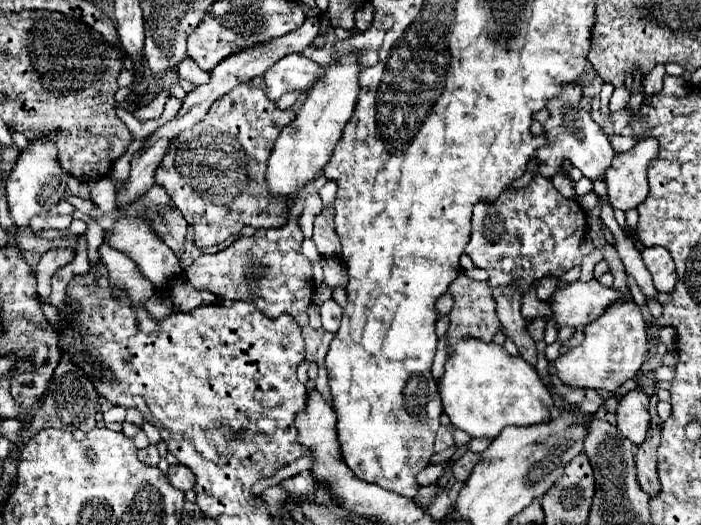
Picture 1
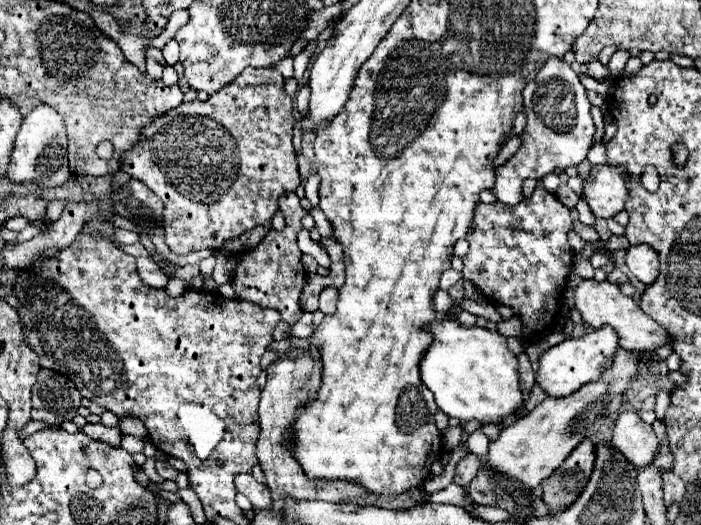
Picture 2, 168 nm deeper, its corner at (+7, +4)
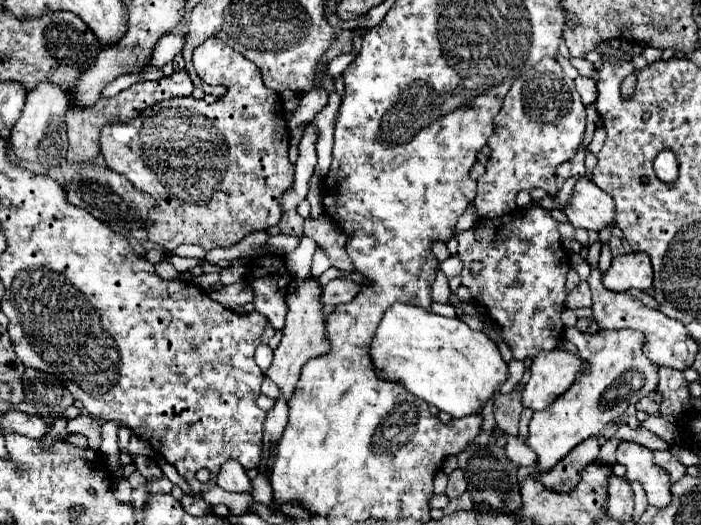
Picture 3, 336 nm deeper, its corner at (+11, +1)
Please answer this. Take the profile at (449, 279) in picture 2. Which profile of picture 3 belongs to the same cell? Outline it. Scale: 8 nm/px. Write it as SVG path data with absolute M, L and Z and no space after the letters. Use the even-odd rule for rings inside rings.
M452 255L452 257L444 259L444 261L440 261L440 269L444 271L444 275L446 275L446 277L454 277L454 275L460 275L460 271L462 271L462 263L460 263L460 257Z

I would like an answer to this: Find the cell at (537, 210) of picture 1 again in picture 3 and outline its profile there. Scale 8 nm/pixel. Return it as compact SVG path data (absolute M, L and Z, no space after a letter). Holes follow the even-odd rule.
M528 207L524 215L510 213L500 219L484 219L478 229L468 229L458 237L458 257L464 263L462 285L470 289L472 299L482 307L488 317L502 329L502 341L512 349L512 357L518 361L532 359L540 351L552 351L560 347L564 325L560 313L564 311L566 301L566 273L568 273L568 255L562 249L558 221L542 207ZM480 261L484 267L478 275L472 275L470 263Z

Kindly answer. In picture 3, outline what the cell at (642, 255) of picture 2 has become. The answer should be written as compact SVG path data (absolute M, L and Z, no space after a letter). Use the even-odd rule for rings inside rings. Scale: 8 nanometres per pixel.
M628 253L612 259L610 269L602 275L606 289L622 293L630 289L646 291L652 287L652 265L646 253Z

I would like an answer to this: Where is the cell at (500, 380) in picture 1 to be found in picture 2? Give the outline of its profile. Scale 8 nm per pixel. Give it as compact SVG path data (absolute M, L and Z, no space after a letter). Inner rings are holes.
M436 320L432 326L428 326L434 334L432 346L424 354L420 362L420 378L422 382L432 390L436 398L436 406L448 414L450 418L458 418L460 422L478 420L480 424L502 424L506 418L514 420L516 412L524 404L524 392L520 388L518 378L518 360L508 350L506 338L498 332L490 332L484 328L464 328L456 320Z

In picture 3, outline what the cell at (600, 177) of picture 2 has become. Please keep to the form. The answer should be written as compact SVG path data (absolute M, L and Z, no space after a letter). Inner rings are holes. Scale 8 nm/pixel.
M582 177L564 207L564 215L576 229L602 231L614 221L614 201L594 181Z

